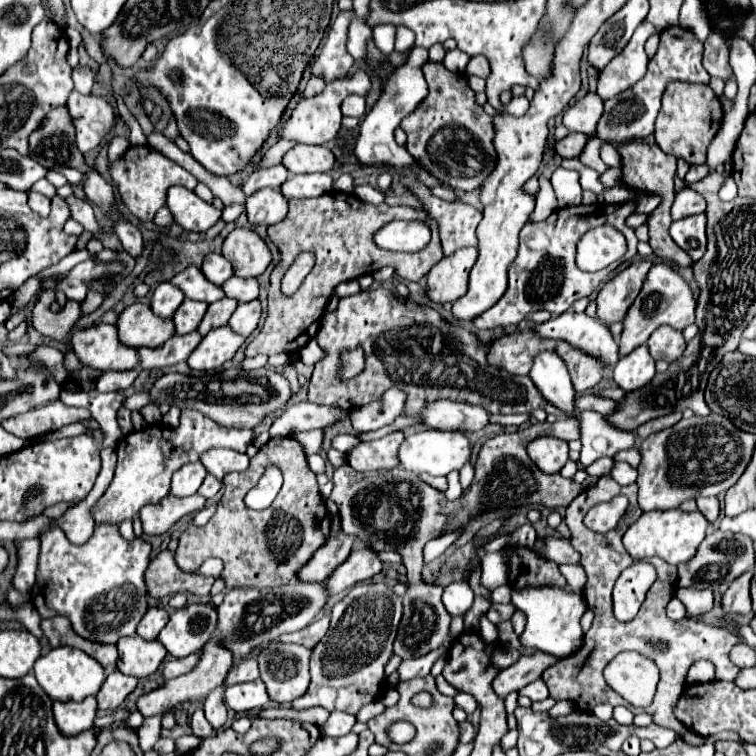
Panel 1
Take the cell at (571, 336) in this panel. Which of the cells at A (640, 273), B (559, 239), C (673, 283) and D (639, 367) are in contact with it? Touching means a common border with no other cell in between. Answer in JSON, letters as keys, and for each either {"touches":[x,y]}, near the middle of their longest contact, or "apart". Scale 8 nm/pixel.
{"A":{"touches":[601,321]},"B":{"touches":[561,313]},"C":{"touches":[617,350]},"D":{"touches":[614,366]}}

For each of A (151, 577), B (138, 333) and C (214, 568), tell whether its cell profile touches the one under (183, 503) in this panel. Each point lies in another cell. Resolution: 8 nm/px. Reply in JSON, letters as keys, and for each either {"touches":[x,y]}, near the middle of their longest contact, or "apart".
{"A":"apart","B":"apart","C":"apart"}

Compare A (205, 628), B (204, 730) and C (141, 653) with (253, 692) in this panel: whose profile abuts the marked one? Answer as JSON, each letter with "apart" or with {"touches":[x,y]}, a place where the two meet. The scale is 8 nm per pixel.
{"A":"apart","B":"apart","C":"apart"}

